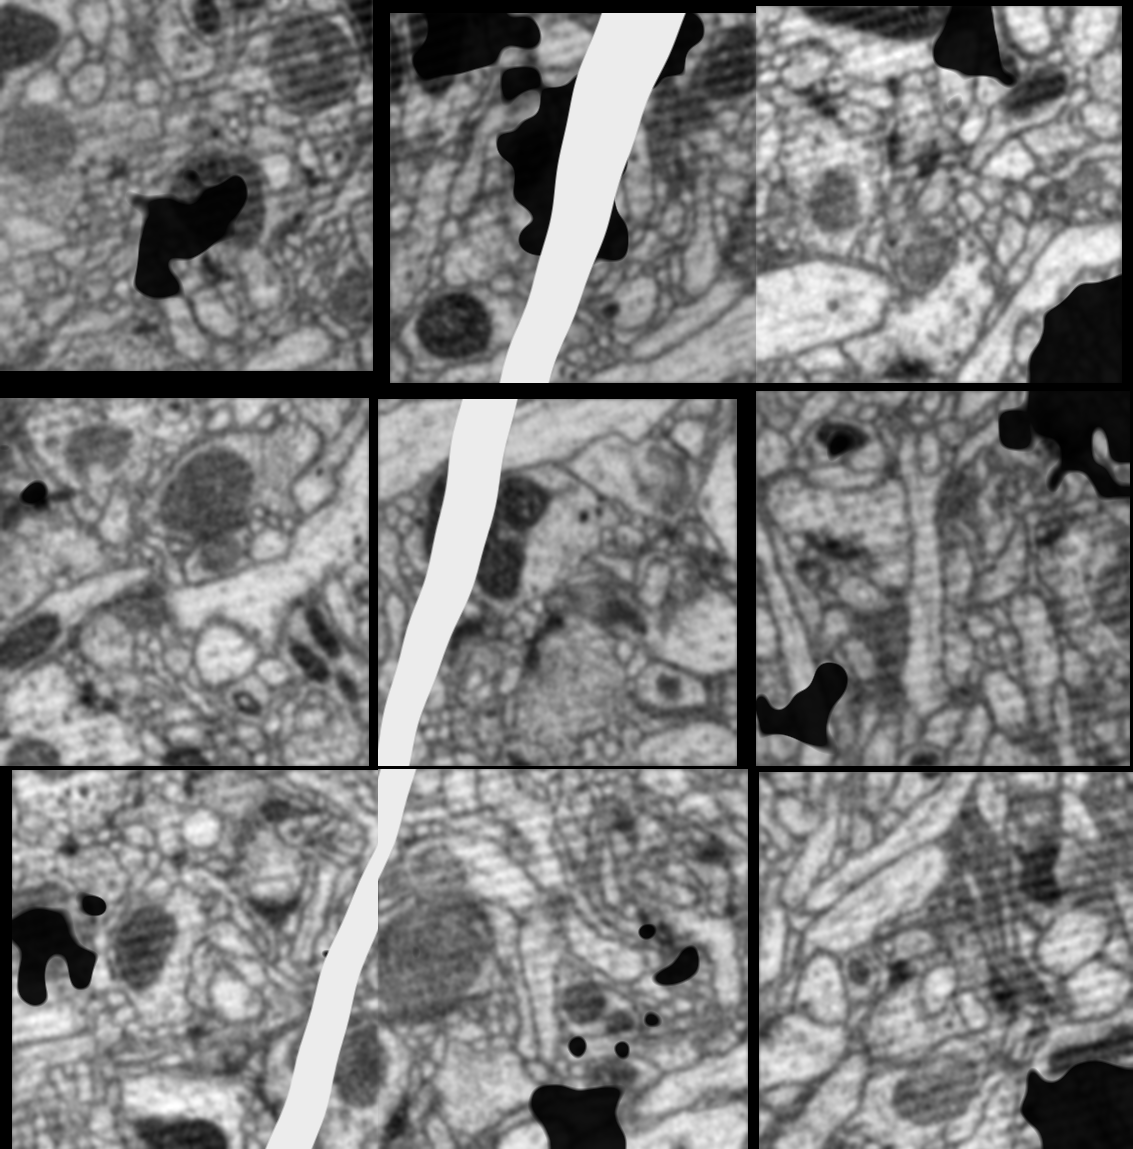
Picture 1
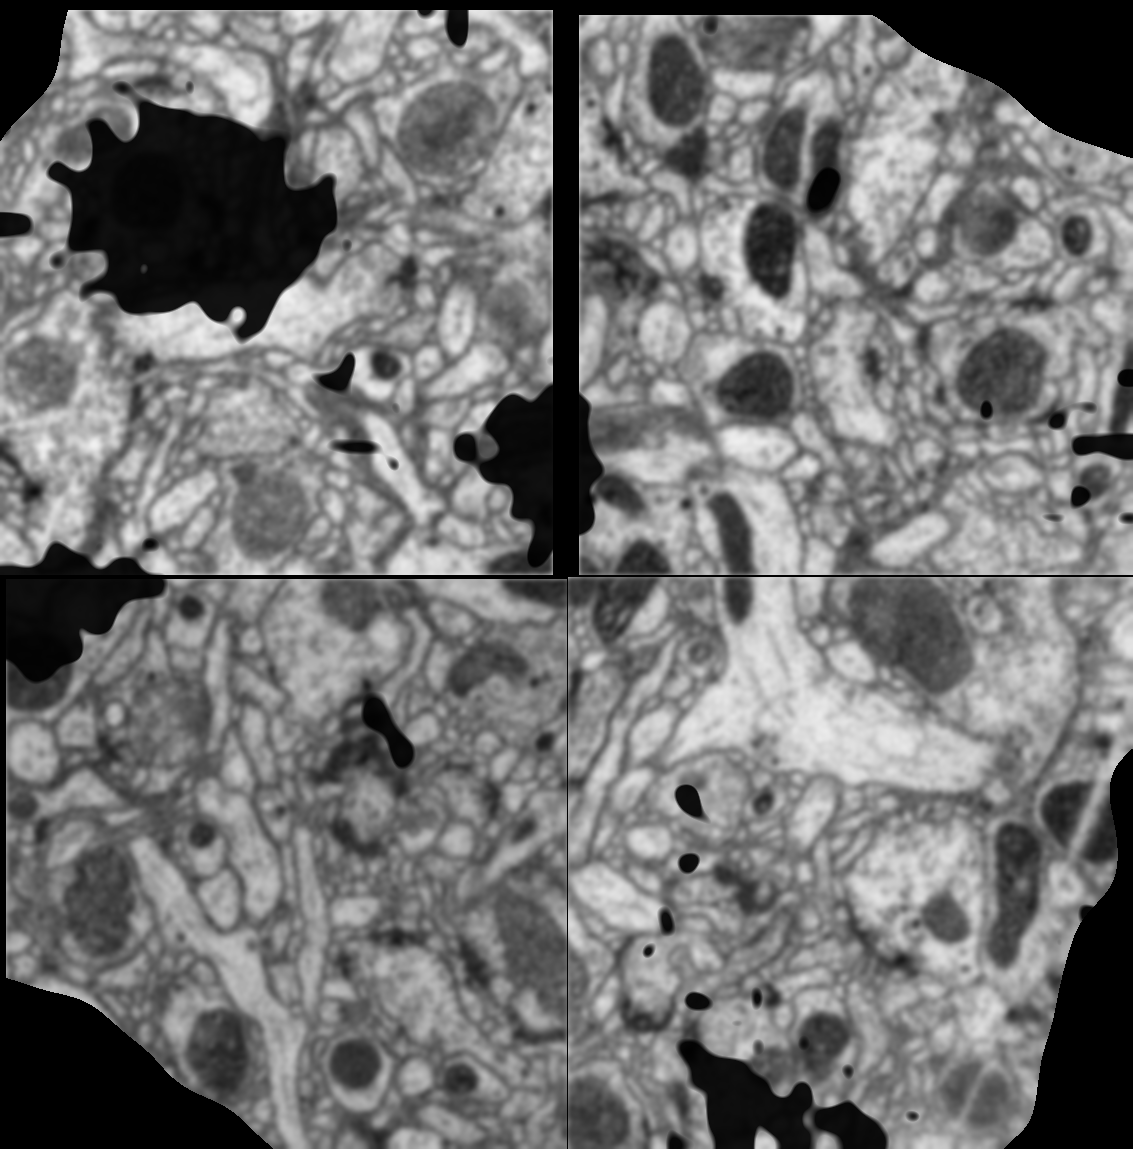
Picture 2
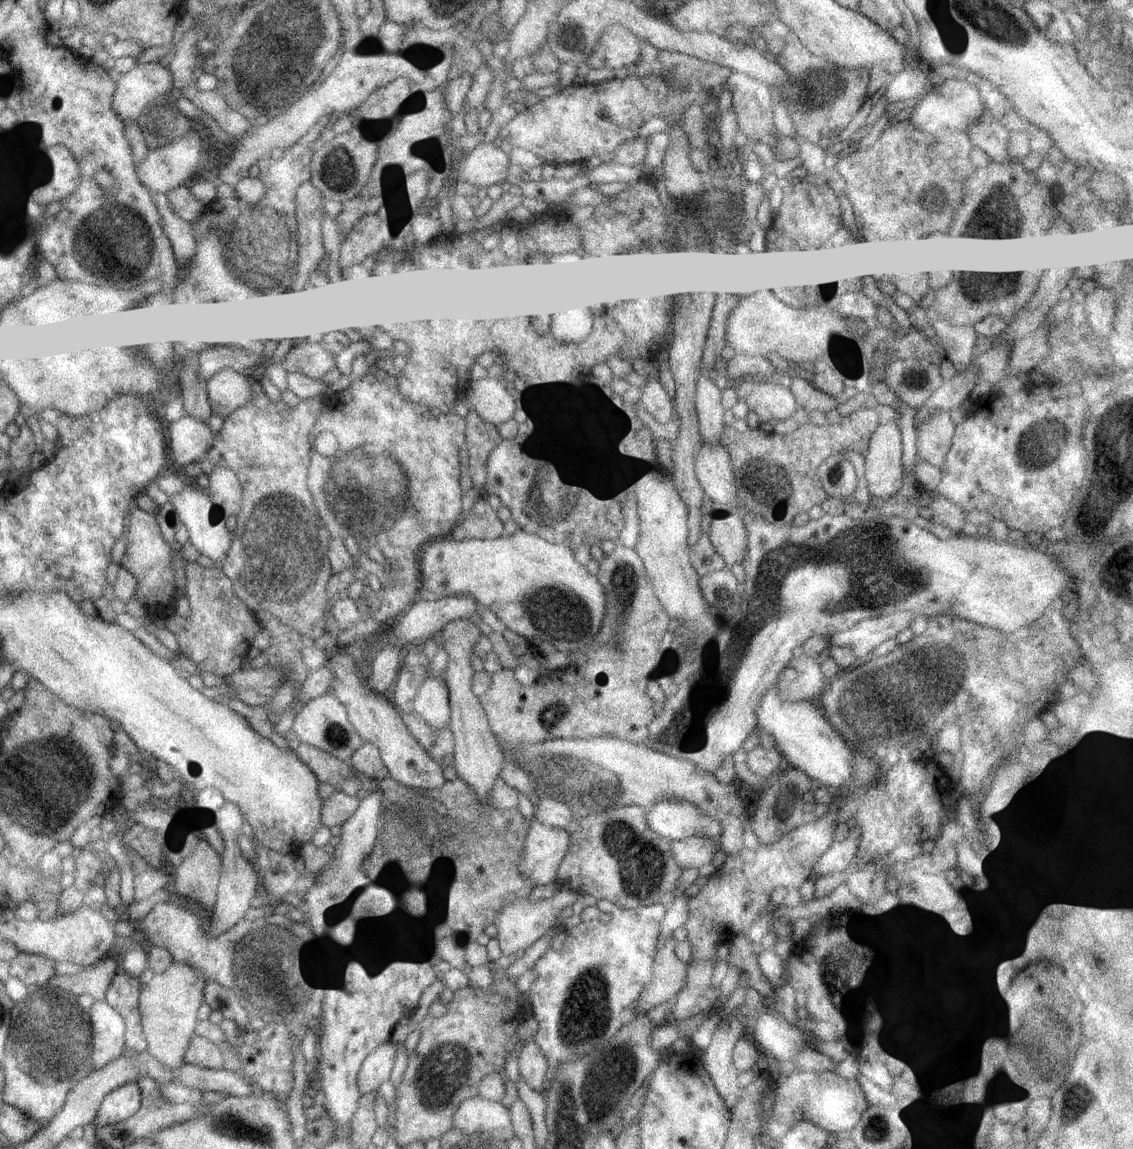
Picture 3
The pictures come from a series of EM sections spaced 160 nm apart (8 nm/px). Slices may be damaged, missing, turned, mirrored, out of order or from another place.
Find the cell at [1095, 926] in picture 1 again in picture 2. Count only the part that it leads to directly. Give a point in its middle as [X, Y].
[31, 754]

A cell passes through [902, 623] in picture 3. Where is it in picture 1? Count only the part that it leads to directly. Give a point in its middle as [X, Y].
[271, 543]

